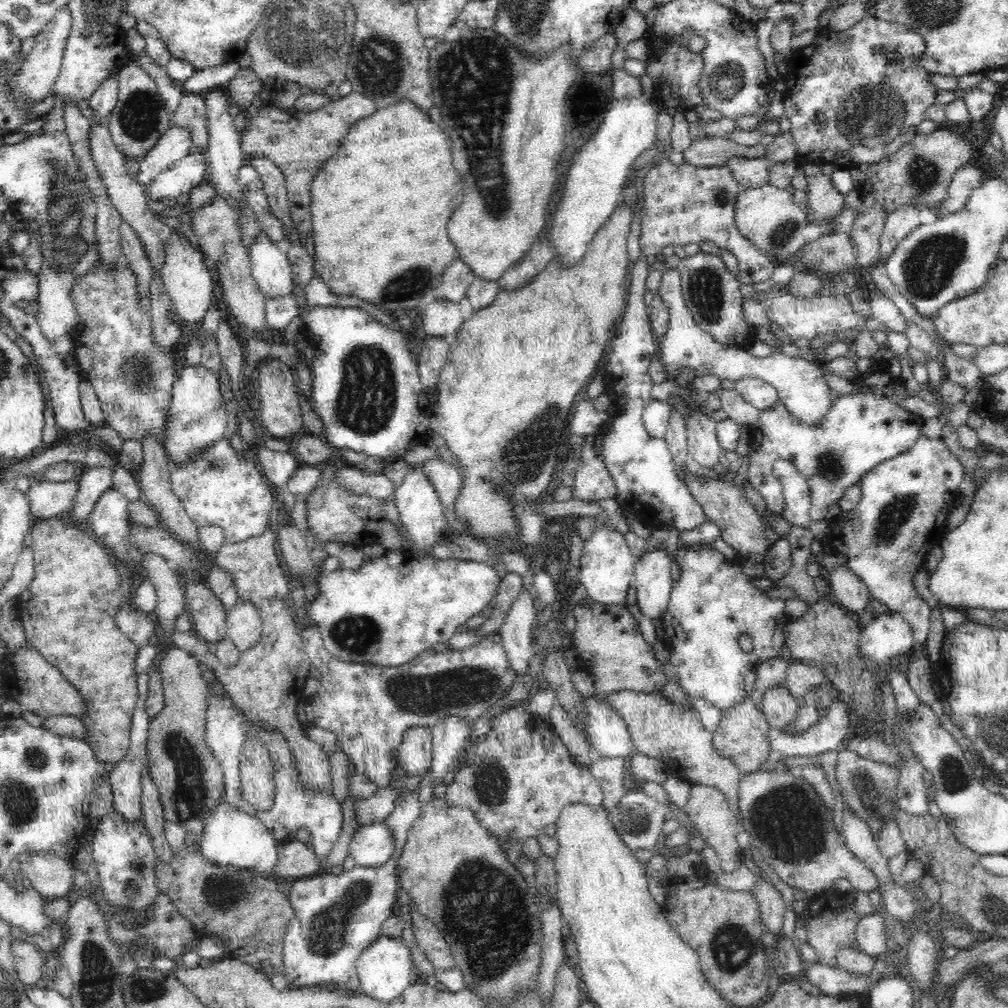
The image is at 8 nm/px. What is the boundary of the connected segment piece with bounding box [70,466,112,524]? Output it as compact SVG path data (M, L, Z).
M85 467L84 474L79 478L79 489L72 504L72 524L84 524L100 495L112 489L112 469L110 467Z

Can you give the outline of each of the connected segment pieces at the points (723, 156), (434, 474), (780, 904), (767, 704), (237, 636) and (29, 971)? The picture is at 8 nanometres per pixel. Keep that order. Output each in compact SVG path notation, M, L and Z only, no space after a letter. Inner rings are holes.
M698 137L684 150L684 160L691 166L722 167L729 162L729 159L764 158L766 154L767 148L762 144L745 146L738 145L726 137Z
M434 458L424 462L422 472L428 475L428 480L434 485L443 506L452 509L461 488L461 474L458 467Z
M759 877L752 892L758 899L759 909L761 912L761 921L768 932L772 932L776 937L782 934L784 914L786 914L786 904L782 895L771 882Z
M786 686L773 687L763 694L763 713L772 731L782 731L796 719L800 701L794 698Z
M238 598L226 618L227 638L240 653L250 651L261 640L261 617L256 606L248 600Z
M13 939L11 944L12 958L16 967L17 977L28 987L42 977L42 965L45 963L46 953L36 944Z

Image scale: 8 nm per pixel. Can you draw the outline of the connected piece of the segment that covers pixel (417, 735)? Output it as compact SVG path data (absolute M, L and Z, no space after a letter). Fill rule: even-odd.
M412 727L404 734L404 742L400 744L403 768L412 776L423 775L432 764L432 729L428 727Z

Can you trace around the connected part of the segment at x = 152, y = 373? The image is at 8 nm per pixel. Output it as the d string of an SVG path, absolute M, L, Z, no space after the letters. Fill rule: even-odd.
M124 254L120 258L116 270L106 272L104 268L92 268L82 280L74 282L69 291L74 312L80 312L80 334L76 340L82 366L79 374L94 385L106 424L119 436L140 442L156 440L165 448L163 436L176 374L174 352L170 346L156 348L152 344L150 314L144 314L136 302L138 276Z

